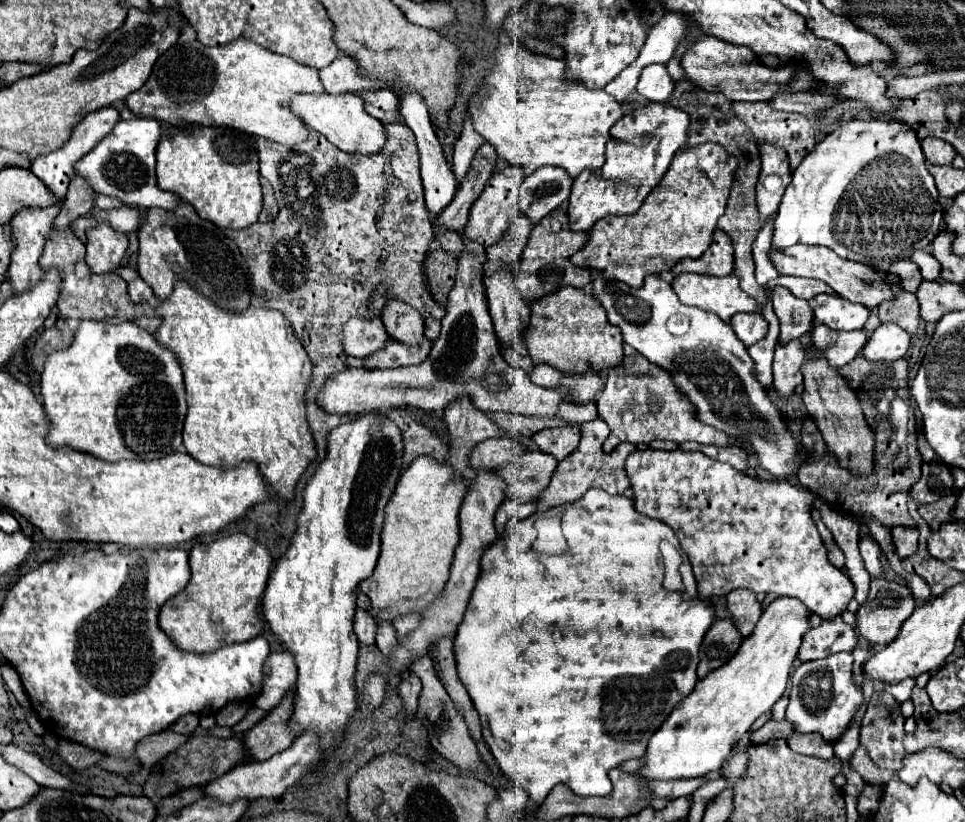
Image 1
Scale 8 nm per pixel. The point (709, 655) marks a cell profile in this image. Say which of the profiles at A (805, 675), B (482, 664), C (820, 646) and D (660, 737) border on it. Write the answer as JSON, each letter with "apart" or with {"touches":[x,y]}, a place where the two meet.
{"A":"apart","B":{"touches":[700,647]},"C":"apart","D":{"touches":[725,662]}}

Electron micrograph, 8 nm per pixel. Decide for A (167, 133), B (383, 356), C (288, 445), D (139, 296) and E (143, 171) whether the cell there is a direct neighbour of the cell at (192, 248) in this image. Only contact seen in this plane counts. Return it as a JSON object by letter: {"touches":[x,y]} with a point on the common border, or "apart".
{"A":{"touches":[200,215]},"B":"apart","C":{"touches":[203,297]},"D":{"touches":[148,286]},"E":{"touches":[164,208]}}

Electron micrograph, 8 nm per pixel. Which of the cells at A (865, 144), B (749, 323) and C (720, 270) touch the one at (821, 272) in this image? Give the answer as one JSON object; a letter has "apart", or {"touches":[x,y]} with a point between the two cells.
{"A":{"touches":[829,249]},"B":"apart","C":"apart"}

